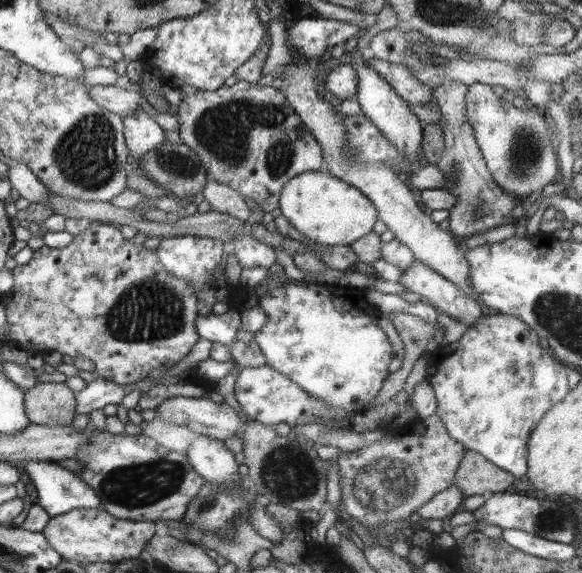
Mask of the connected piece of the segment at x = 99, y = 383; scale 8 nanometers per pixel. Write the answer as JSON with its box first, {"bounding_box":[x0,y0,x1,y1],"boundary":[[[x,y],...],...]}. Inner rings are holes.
{"bounding_box":[74,375,130,415],"boundary":[[[95,375],[82,391],[75,393],[76,414],[74,415],[90,414],[94,410],[102,410],[106,405],[122,405],[128,390],[130,390],[129,386],[106,381]]]}

